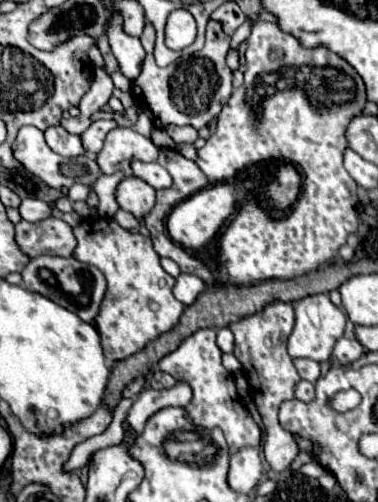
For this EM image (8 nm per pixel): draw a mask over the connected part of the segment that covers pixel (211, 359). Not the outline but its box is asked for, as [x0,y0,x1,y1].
[158,328,260,454]

